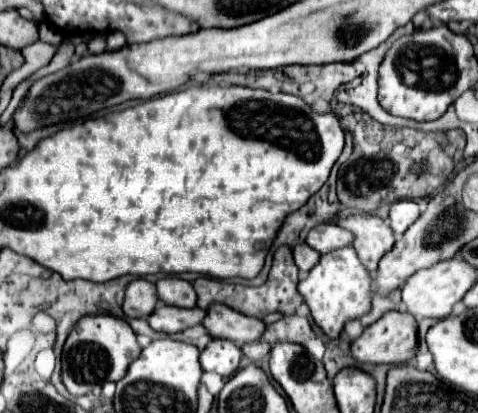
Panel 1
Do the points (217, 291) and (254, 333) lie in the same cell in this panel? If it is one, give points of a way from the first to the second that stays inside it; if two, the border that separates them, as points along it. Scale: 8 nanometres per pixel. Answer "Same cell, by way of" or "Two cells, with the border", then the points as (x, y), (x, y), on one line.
Two cells, with the border (205, 311), (210, 304), (221, 302), (246, 316), (262, 319)

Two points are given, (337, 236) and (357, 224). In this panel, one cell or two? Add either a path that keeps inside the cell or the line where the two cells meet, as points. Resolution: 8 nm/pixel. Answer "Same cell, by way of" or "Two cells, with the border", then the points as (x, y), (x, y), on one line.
Two cells, with the border (337, 223), (338, 226), (341, 226), (342, 228), (344, 228), (344, 230), (348, 230), (349, 233), (353, 234), (352, 245)

